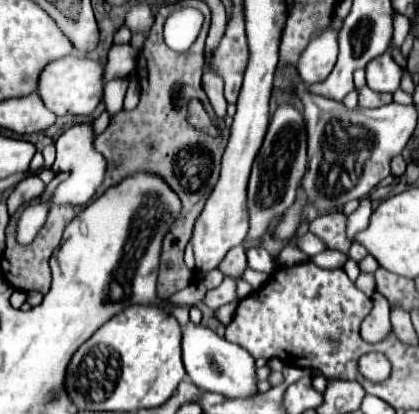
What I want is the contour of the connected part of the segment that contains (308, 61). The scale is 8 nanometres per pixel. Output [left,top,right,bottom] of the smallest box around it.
[298,30,338,84]

